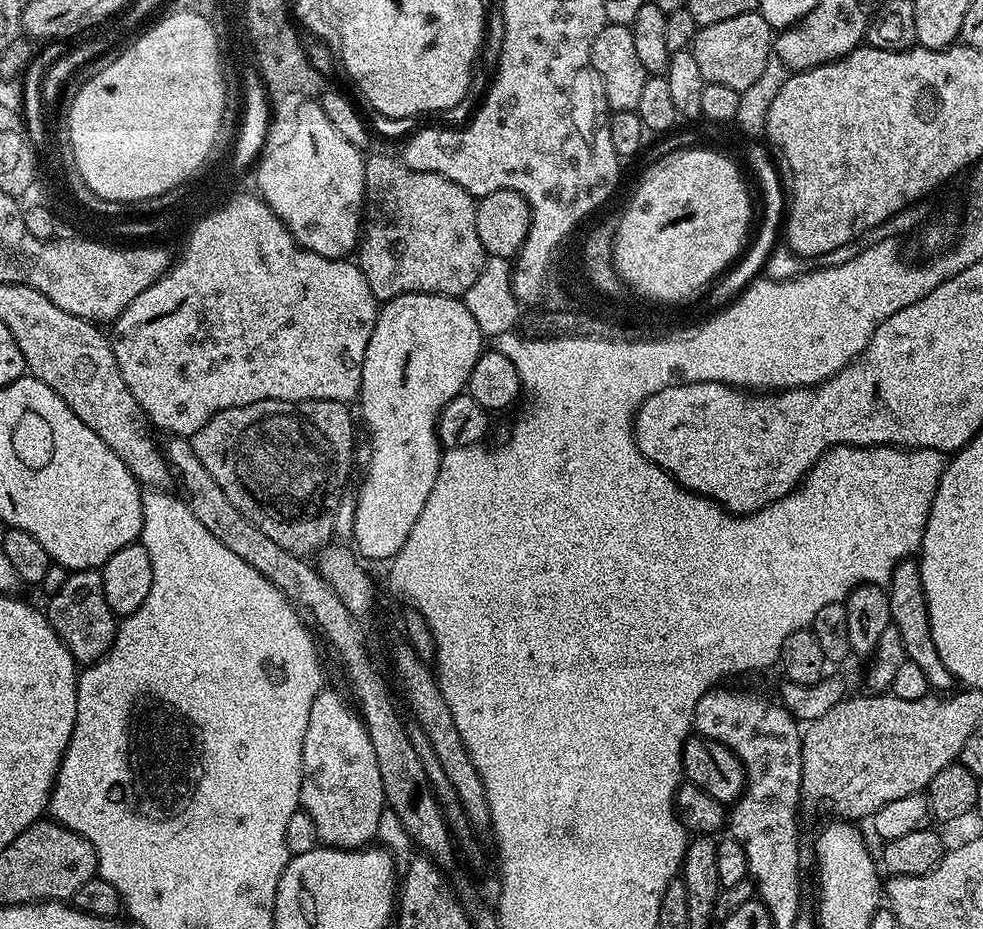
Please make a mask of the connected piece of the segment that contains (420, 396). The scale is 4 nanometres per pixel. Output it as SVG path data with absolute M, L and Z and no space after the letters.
M421 292L402 294L398 298L387 301L377 311L374 334L370 334L370 346L366 346L366 358L362 362L362 382L360 383L360 395L358 397L360 412L364 415L364 424L368 427L369 438L372 439L372 453L368 456L368 473L365 474L364 481L360 484L360 492L355 493L356 513L353 518L353 528L350 531L350 536L356 539L356 544L354 543L355 551L365 561L391 561L402 550L402 546L406 546L406 538L410 538L410 530L414 530L414 522L418 522L418 514L422 514L422 506L426 506L426 498L430 498L430 490L434 490L434 478L438 478L442 449L440 439L436 436L436 423L446 406L446 402L450 402L467 389L470 370L474 370L474 362L478 362L485 344L485 337L481 336L478 330L478 322L474 322L470 310L466 310L463 299L454 296L435 296L434 294L422 294Z

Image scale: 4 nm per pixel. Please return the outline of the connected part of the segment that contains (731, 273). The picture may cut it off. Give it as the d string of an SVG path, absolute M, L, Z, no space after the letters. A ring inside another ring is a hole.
M752 142L749 144L752 145L748 148L748 168L752 171L753 178L756 179L758 188L762 194L764 208L762 210L762 218L760 220L757 236L755 233L755 235L751 237L750 243L743 249L739 259L719 277L718 283L711 289L711 291L713 290L713 309L716 310L725 307L729 302L735 300L753 280L761 275L762 269L767 265L769 253L771 253L772 249L777 245L786 208L783 184L780 181L779 169L771 156L771 151L768 146L762 142Z

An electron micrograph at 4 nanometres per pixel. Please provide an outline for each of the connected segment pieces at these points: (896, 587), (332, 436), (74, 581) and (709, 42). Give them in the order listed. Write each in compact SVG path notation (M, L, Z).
M912 558L903 560L888 580L886 591L890 602L892 627L898 630L898 634L902 634L905 657L910 662L915 662L922 669L922 674L926 674L929 689L940 694L947 693L953 687L951 684L954 684L954 678L950 670L942 666L942 658L938 658L938 650L934 650L934 638L930 634L930 614L926 610L926 594L922 586L919 563Z
M263 400L214 414L208 419L206 426L202 426L202 430L190 437L190 443L194 454L198 454L198 462L202 462L206 470L210 470L210 478L214 478L218 486L222 486L222 494L226 494L234 510L238 510L247 520L254 522L254 526L258 526L258 530L262 530L262 534L266 534L270 542L278 542L282 550L290 550L290 554L308 558L319 553L320 549L333 539L332 531L336 532L338 528L336 515L340 510L340 499L349 487L348 471L352 468L352 447L356 444L356 428L352 425L352 412L348 408L351 407L343 400Z
M87 568L81 572L72 572L68 580L62 582L62 590L51 593L47 599L46 615L50 626L68 647L77 665L96 664L110 651L116 637L118 617L110 610L110 606L106 606L106 594L97 569Z
M759 10L738 14L738 18L703 25L692 39L690 51L707 83L730 86L730 90L742 93L758 81L766 69L767 60L774 54L774 29Z

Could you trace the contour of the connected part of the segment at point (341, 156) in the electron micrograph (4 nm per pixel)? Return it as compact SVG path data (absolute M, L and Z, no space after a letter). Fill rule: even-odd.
M316 100L298 106L294 116L293 136L277 148L268 148L255 165L258 195L278 214L301 248L331 260L351 257L362 235L365 153L350 146L330 126L330 118Z

